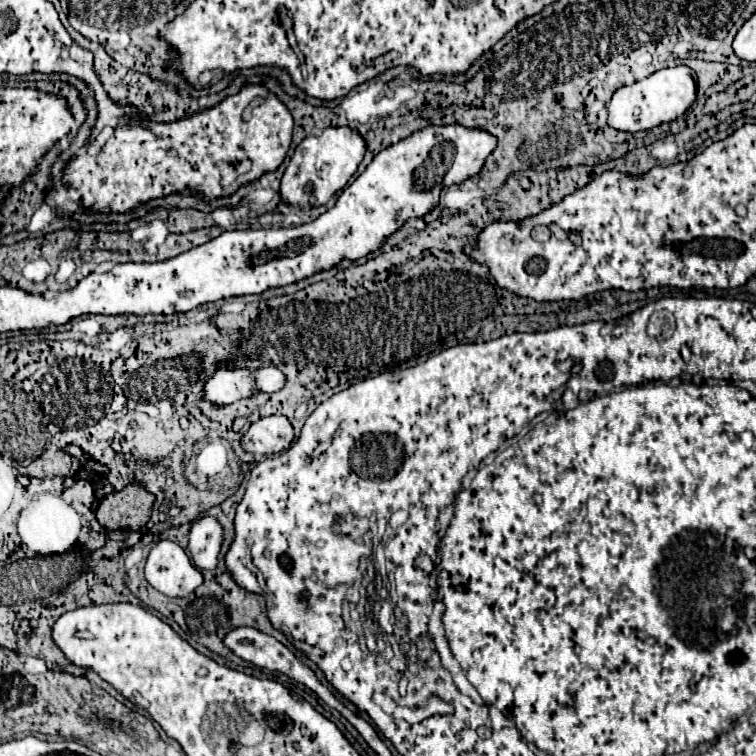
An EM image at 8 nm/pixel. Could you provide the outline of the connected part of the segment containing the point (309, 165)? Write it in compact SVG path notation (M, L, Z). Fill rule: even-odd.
M328 126L320 134L306 136L294 150L294 156L282 176L280 194L282 200L294 206L304 206L306 202L326 204L336 190L342 190L352 174L358 170L366 152L366 140L360 132L348 126Z

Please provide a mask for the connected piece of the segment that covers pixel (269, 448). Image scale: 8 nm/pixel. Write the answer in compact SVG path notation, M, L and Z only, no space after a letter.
M282 414L264 416L252 422L249 430L243 435L241 444L251 454L280 454L294 440L294 428L290 420Z

